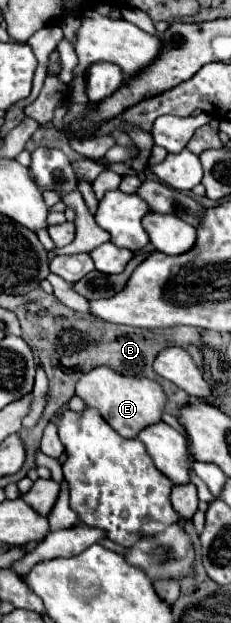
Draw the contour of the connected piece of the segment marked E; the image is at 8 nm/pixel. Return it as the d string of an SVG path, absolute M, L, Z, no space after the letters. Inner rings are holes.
M95 367L85 373L77 381L75 395L83 399L85 407L95 407L101 417L121 435L121 437L137 437L143 427L161 421L161 413L165 407L165 393L159 383L145 377L123 377L109 367Z

